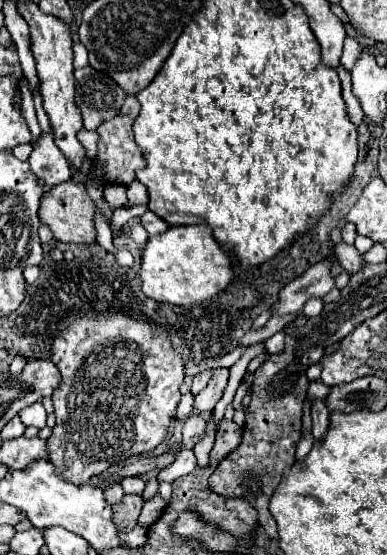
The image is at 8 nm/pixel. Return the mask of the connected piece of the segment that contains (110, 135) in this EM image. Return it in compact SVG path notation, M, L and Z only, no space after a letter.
M126 97L126 103L122 103L118 115L114 119L104 121L96 129L96 133L100 135L100 139L98 139L98 153L96 153L94 161L98 161L98 163L104 165L104 179L108 183L130 185L134 181L136 169L142 169L144 167L142 153L138 151L138 145L134 143L134 133L132 133L132 123L138 117L138 111L140 111L138 99L136 97Z

